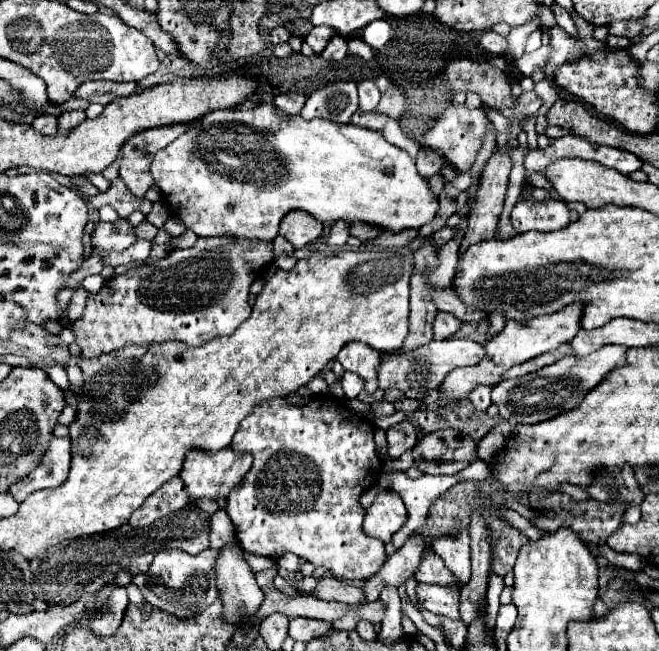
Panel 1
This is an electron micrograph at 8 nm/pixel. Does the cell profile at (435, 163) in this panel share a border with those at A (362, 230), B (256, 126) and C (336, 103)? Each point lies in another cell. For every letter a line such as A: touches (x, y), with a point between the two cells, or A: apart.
A: apart
B: touches (418, 172)
C: apart

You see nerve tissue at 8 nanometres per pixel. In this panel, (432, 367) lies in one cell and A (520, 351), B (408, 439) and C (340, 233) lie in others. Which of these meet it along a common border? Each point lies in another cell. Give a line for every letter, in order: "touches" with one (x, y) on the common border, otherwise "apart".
A: touches (465, 366)
B: apart
C: apart

